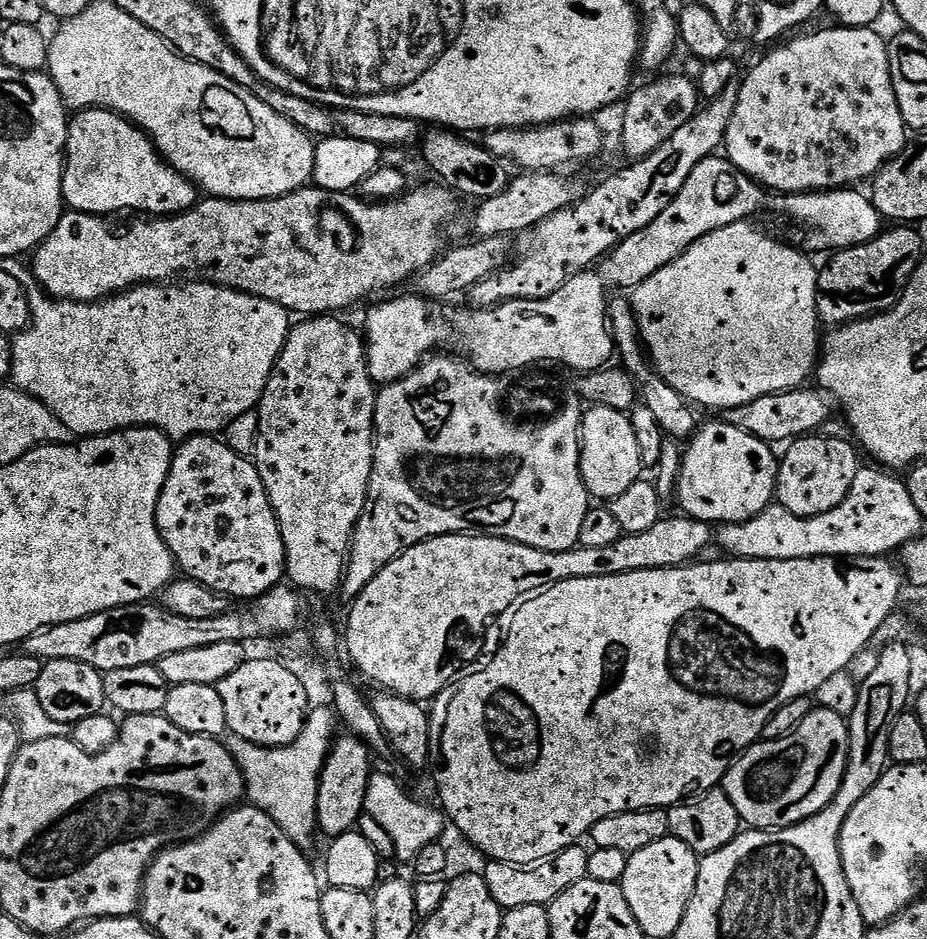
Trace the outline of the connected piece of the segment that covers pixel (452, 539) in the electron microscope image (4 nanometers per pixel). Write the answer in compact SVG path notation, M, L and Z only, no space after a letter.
M675 514L669 518L661 518L650 530L645 530L642 534L620 535L618 542L614 546L579 546L566 550L565 552L543 552L537 548L531 548L525 544L519 544L513 540L503 540L497 536L486 536L483 534L457 534L454 536L431 536L428 540L422 540L419 544L410 546L400 556L395 556L380 573L374 577L368 585L360 591L360 595L351 601L352 609L348 612L348 636L346 632L346 656L356 663L356 668L372 684L377 684L377 689L394 692L397 696L406 696L409 700L417 702L431 702L436 699L436 695L457 679L469 666L480 656L480 651L484 648L484 627L488 620L495 616L500 616L504 611L507 613L521 598L531 598L537 592L542 592L549 588L551 584L557 584L563 580L573 580L574 578L606 578L607 576L617 576L627 572L637 572L638 570L654 570L655 568L679 568L689 562L695 561L696 556L704 547L711 545L714 540L714 532L705 521L693 520L692 517L683 514Z

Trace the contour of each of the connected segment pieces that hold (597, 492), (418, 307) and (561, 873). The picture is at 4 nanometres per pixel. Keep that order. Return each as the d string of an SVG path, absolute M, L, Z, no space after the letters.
M595 405L583 413L580 422L580 473L589 497L600 502L610 502L618 498L629 486L641 479L638 437L634 435L629 413L619 412L610 406Z
M419 294L411 295L400 296L397 300L384 300L368 312L369 318L372 319L372 340L370 336L370 347L367 349L368 372L377 385L383 386L393 384L396 380L403 380L429 359L439 349L436 348L439 344L444 344L448 340L447 322L431 308L433 305L425 297Z
M583 843L571 844L558 854L550 854L550 858L542 858L533 864L511 864L488 860L482 875L486 886L490 886L490 894L494 894L494 902L507 910L514 906L549 905L557 900L563 892L570 890L578 882L588 879L588 853Z

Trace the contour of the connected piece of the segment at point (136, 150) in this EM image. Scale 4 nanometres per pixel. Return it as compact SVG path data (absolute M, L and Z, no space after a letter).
M85 108L71 117L68 125L68 147L64 166L64 202L69 209L94 216L107 216L133 208L133 213L174 216L193 208L198 202L198 188L193 181L173 168L159 152L152 139L130 120L106 108Z

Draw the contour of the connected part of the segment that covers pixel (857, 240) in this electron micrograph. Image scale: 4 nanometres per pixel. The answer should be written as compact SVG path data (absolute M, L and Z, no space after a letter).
M855 187L829 188L823 192L789 192L787 195L776 194L771 198L772 208L776 212L785 212L796 224L805 224L813 228L808 236L812 248L853 248L870 242L882 231L882 217L872 205L871 199L864 196Z

